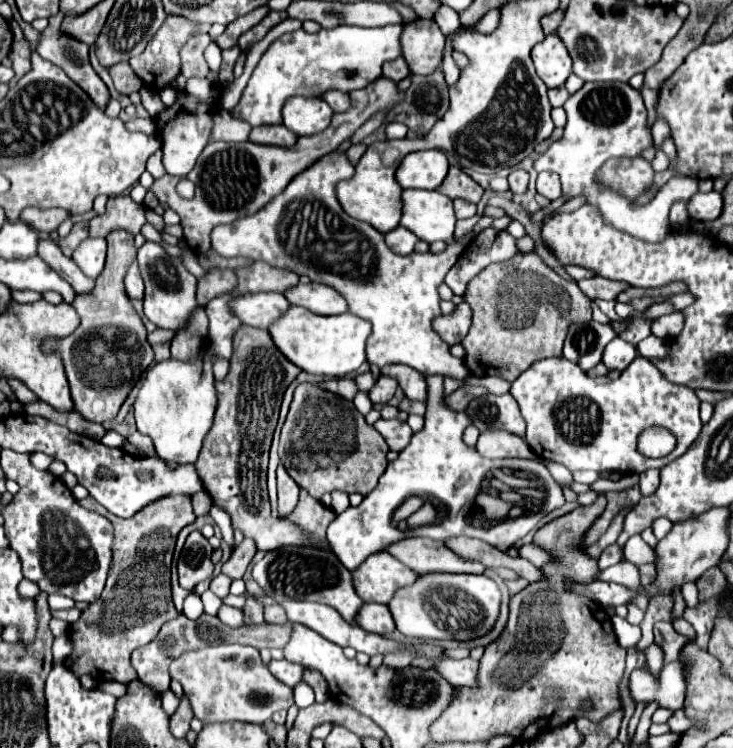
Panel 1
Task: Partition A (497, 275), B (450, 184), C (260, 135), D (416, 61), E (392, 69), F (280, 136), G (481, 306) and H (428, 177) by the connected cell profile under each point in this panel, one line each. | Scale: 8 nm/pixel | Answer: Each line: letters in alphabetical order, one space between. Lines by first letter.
A G
B
C F
D
E
H

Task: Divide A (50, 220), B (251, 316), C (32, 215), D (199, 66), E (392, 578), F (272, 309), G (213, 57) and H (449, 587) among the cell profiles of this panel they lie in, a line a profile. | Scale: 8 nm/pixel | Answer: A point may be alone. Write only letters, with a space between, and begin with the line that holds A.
A C
B F
D
E
G
H

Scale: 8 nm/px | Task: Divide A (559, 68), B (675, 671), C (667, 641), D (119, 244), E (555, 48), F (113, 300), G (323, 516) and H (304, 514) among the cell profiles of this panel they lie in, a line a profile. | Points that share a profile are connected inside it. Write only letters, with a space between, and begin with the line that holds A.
A E
B
C
D F
G H

